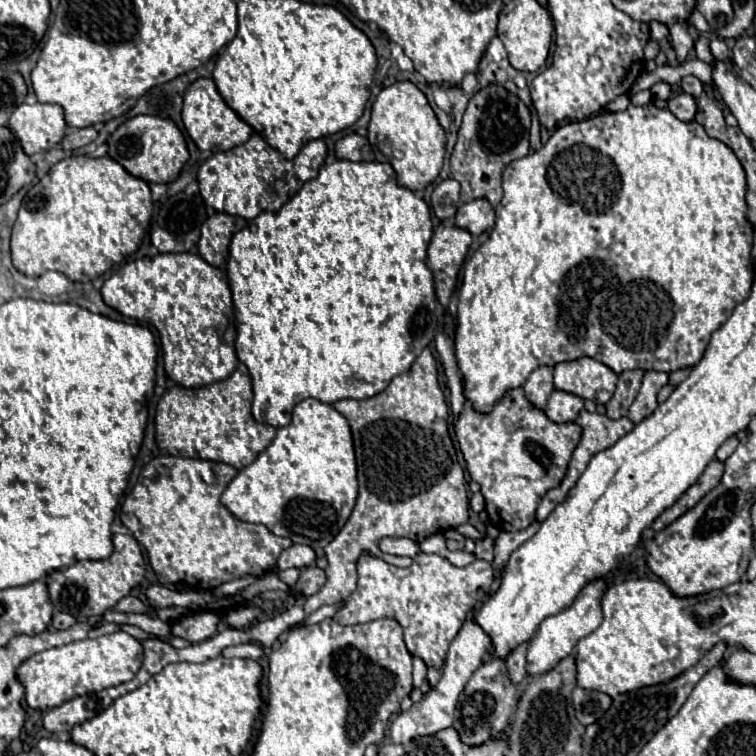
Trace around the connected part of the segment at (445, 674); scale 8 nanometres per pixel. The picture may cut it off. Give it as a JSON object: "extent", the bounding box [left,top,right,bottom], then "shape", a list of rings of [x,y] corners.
{"extent":[390,612,490,744],"shape":[[[470,612],[462,630],[458,632],[454,642],[450,644],[450,650],[448,650],[446,662],[442,666],[442,676],[440,676],[438,684],[428,694],[424,694],[420,702],[414,702],[410,710],[400,712],[392,720],[392,724],[390,724],[392,742],[394,744],[406,744],[412,738],[430,736],[430,734],[436,734],[444,728],[450,728],[452,722],[454,722],[454,710],[456,710],[456,704],[458,704],[458,696],[464,690],[468,678],[474,674],[474,670],[482,666],[488,652],[490,652],[490,638],[486,638],[484,630],[474,622],[474,614]]]}

